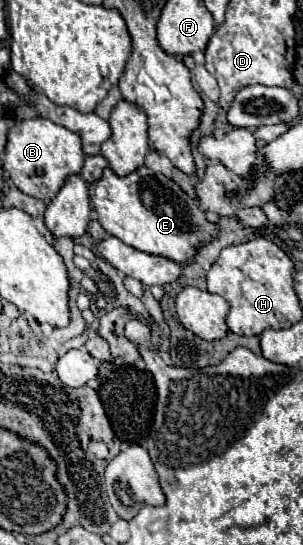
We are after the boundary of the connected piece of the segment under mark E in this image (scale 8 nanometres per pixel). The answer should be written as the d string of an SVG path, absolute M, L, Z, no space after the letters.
M146 166L124 178L106 168L102 178L90 184L90 200L108 234L146 254L172 258L174 262L192 262L196 250L216 238L216 224L206 218L198 202L182 192L176 182Z

